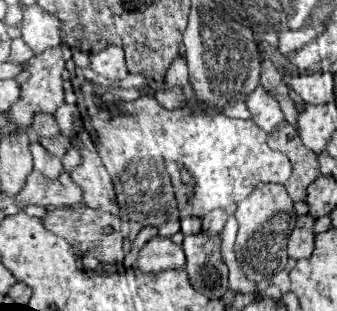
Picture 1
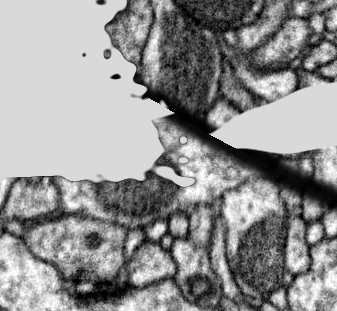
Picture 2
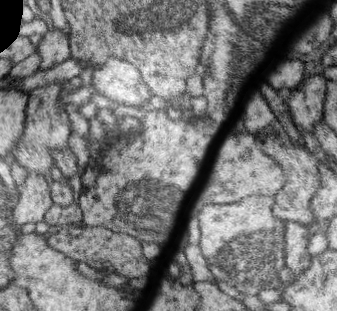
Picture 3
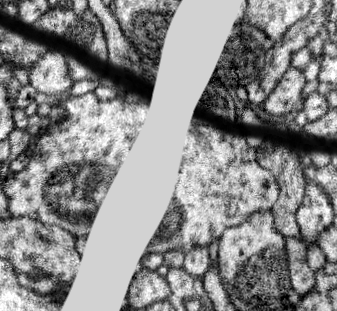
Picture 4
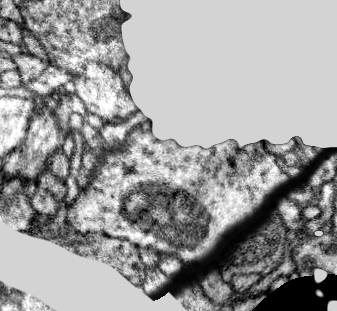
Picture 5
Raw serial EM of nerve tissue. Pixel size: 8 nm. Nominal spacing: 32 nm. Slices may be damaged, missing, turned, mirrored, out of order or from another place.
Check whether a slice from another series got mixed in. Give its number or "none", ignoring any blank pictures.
none

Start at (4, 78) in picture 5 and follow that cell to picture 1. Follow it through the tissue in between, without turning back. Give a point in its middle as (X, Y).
(21, 54)

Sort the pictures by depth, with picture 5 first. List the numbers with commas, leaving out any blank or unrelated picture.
5, 3, 4, 2, 1

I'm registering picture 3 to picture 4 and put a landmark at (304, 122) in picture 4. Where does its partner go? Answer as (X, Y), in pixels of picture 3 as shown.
(329, 64)

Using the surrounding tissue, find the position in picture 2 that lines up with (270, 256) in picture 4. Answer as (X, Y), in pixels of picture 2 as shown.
(269, 229)

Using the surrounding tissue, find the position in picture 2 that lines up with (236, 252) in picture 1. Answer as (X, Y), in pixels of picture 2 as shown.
(229, 261)

